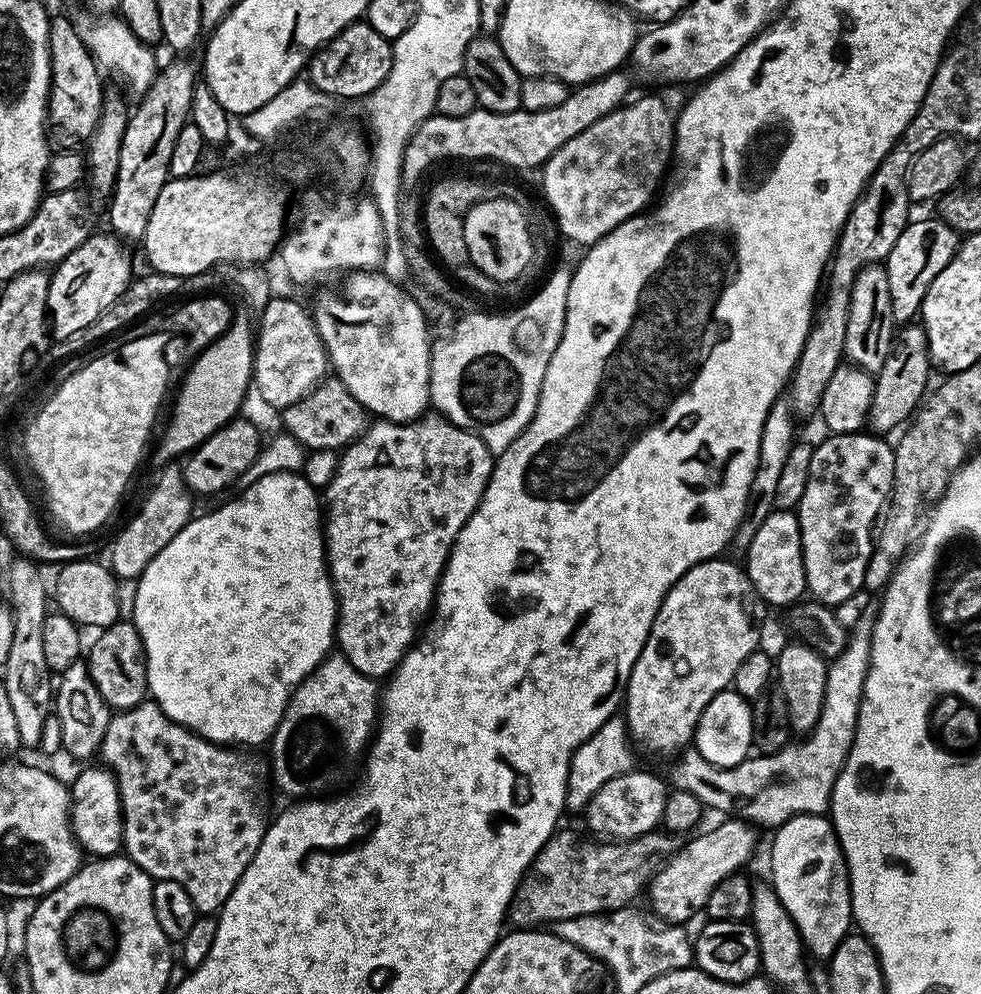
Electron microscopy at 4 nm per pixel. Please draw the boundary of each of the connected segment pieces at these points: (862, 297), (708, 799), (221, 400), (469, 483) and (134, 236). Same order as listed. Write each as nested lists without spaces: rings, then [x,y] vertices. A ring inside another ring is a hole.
[[[869,264],[860,271],[858,278],[854,278],[854,290],[850,294],[850,322],[846,322],[844,355],[863,372],[880,372],[882,362],[886,362],[886,354],[890,354],[893,335],[888,269],[880,264]]]
[[[875,603],[868,604],[850,624],[848,641],[842,654],[828,664],[826,698],[822,714],[812,732],[801,744],[789,743],[781,752],[769,756],[749,755],[733,768],[715,768],[694,746],[675,757],[671,783],[698,798],[705,809],[747,820],[761,829],[775,830],[795,816],[818,816],[829,811],[832,791],[838,774],[844,768],[852,739],[856,737],[856,723],[860,713],[860,699],[868,677],[868,658],[872,654],[872,631],[876,625]]]
[[[237,311],[231,326],[214,343],[195,353],[193,360],[196,361],[189,366],[180,384],[180,393],[176,396],[168,429],[160,440],[160,449],[152,456],[153,469],[169,467],[210,438],[210,434],[217,432],[223,424],[237,419],[239,412],[236,411],[243,406],[244,395],[254,384],[254,320],[245,312]]]
[[[425,414],[418,420],[411,420],[408,424],[396,424],[393,420],[373,419],[368,429],[354,443],[340,452],[338,474],[334,476],[326,490],[326,559],[332,583],[336,589],[336,635],[334,640],[338,645],[339,655],[346,657],[350,666],[354,666],[354,670],[358,670],[364,676],[387,678],[396,671],[409,648],[415,645],[418,639],[418,629],[433,611],[436,603],[436,589],[440,587],[440,576],[448,564],[448,556],[452,552],[454,542],[462,526],[466,526],[466,522],[480,505],[486,486],[492,481],[493,463],[494,454],[485,446],[482,438],[478,438],[464,428],[459,428],[454,422],[450,422],[439,414]]]
[[[172,58],[168,65],[161,67],[155,82],[145,96],[139,97],[140,104],[128,117],[126,134],[122,134],[122,150],[118,154],[118,174],[107,201],[108,224],[113,233],[125,242],[143,241],[154,202],[162,194],[162,186],[170,179],[170,158],[174,154],[174,142],[182,134],[184,125],[189,123],[190,102],[198,83],[198,72],[187,64],[187,59]]]

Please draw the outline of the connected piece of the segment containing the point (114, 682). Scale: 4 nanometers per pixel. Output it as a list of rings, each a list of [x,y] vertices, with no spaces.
[[[120,618],[97,636],[100,637],[93,642],[92,649],[89,652],[87,649],[86,663],[94,686],[98,686],[98,694],[102,694],[102,698],[112,710],[138,706],[149,695],[149,690],[148,665],[144,662],[142,638],[135,624]]]

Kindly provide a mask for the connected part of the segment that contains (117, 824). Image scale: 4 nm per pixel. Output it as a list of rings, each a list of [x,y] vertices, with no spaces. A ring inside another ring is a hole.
[[[84,766],[80,773],[76,776],[76,781],[71,781],[70,784],[70,795],[72,798],[72,827],[76,834],[76,841],[79,842],[81,849],[85,853],[89,852],[89,857],[92,858],[103,858],[105,856],[115,856],[124,847],[124,815],[122,814],[122,806],[120,805],[120,795],[118,794],[118,782],[116,781],[116,776],[108,768],[103,766],[97,766],[97,768],[88,768],[92,766]]]

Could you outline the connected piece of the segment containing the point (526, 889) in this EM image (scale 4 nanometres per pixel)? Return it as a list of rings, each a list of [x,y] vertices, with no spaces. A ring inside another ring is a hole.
[[[557,830],[532,859],[508,908],[507,919],[511,923],[513,920],[517,929],[553,926],[559,920],[629,907],[634,901],[632,899],[647,889],[652,877],[664,867],[678,847],[677,837],[667,830],[647,832],[633,840],[615,842],[584,836]]]

